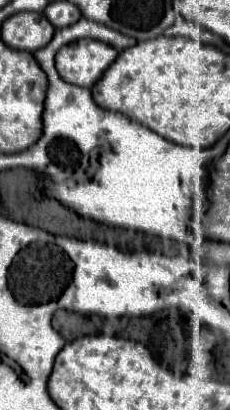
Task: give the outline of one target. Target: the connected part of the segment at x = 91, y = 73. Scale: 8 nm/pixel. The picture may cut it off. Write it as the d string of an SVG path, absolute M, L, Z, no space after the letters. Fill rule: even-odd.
M79 39L61 47L55 55L55 69L65 83L93 87L103 71L115 61L117 51L95 39Z

